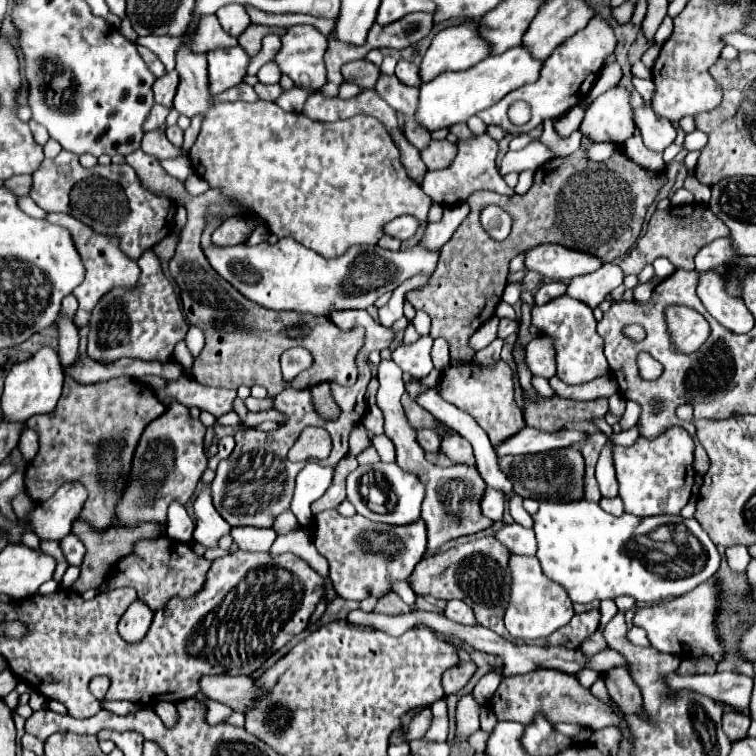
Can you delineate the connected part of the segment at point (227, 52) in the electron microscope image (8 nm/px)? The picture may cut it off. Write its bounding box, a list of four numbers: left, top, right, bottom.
[208,45,250,95]

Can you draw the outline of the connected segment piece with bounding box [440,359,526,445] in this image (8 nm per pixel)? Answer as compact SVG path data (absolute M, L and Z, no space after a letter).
M498 359L494 369L482 369L472 361L466 361L466 365L450 363L450 367L442 371L440 381L446 381L446 389L442 389L440 395L458 409L472 415L476 423L488 433L492 445L502 445L506 437L520 433L520 429L526 427L524 415L514 401L514 371L502 359Z

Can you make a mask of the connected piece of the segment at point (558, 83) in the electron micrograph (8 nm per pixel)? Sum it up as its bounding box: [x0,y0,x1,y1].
[478,15,616,133]

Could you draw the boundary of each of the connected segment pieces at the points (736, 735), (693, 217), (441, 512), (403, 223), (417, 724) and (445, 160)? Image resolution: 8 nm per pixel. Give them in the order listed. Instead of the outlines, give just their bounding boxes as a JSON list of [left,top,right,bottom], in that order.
[[722,713,750,743],[620,203,730,275],[378,361,494,551],[384,215,420,241],[392,707,432,743],[420,139,456,171]]

